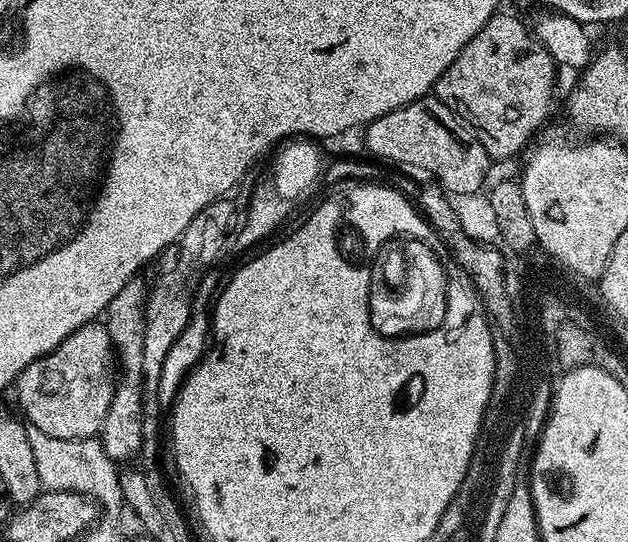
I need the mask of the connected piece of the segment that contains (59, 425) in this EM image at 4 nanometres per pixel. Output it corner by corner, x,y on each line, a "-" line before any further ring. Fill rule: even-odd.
98,320
84,324
69,334
52,353
36,359
18,373
17,409
30,426
40,428
40,432
53,438
81,440
95,437
112,404
115,366
116,355
106,325

